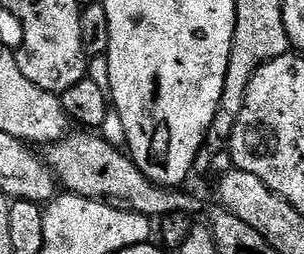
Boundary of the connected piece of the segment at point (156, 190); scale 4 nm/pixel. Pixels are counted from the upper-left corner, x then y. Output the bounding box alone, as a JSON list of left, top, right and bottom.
[45,134,203,217]

